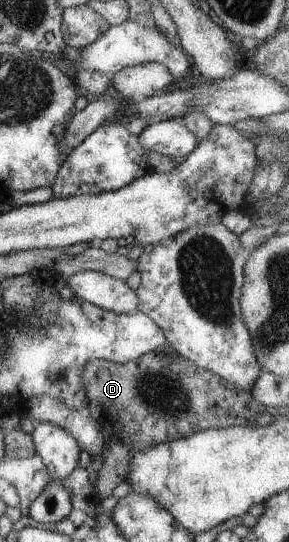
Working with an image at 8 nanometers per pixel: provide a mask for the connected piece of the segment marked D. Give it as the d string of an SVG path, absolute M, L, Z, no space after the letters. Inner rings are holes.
M153 351L135 361L114 363L111 361L89 361L82 372L82 379L88 396L87 414L100 424L105 446L102 452L102 468L98 470L95 490L103 496L111 496L116 485L126 480L126 472L134 454L159 443L188 437L205 429L224 429L232 426L251 427L257 414L265 412L265 406L257 404L249 391L239 394L236 388L227 384L220 376L207 368L200 368L194 362L173 357L160 351ZM245 398L245 412L229 412L235 400Z

